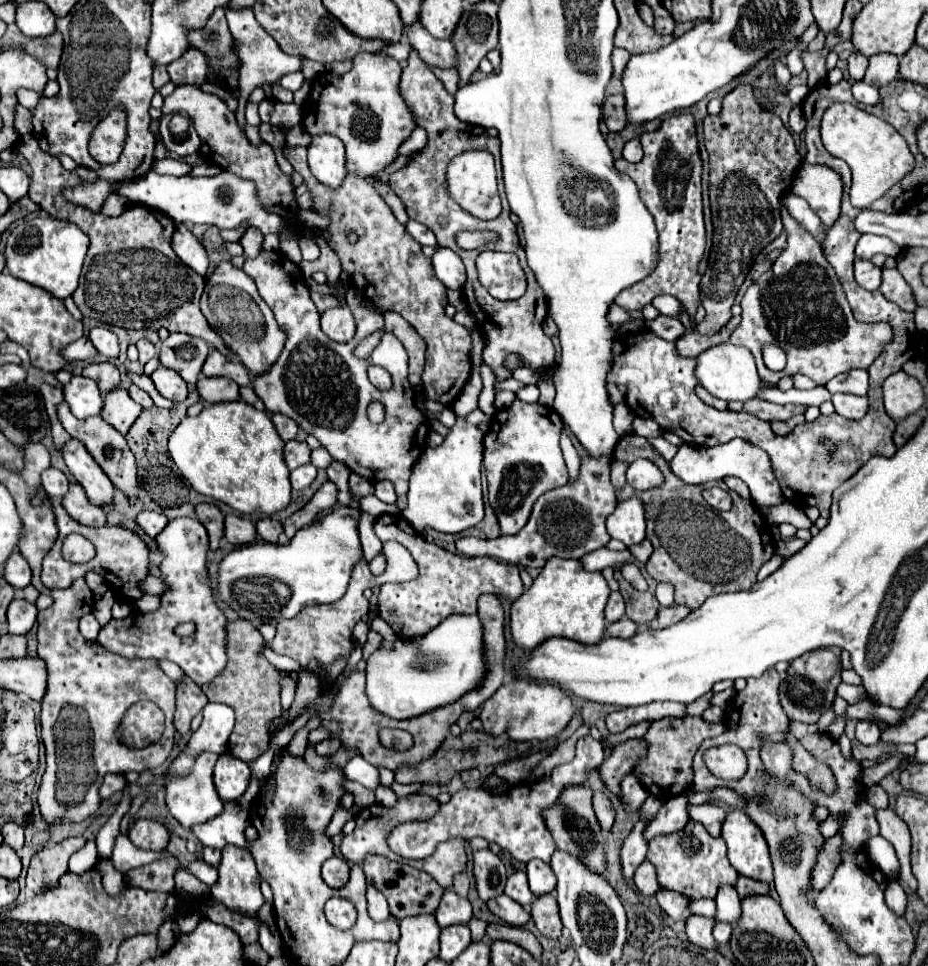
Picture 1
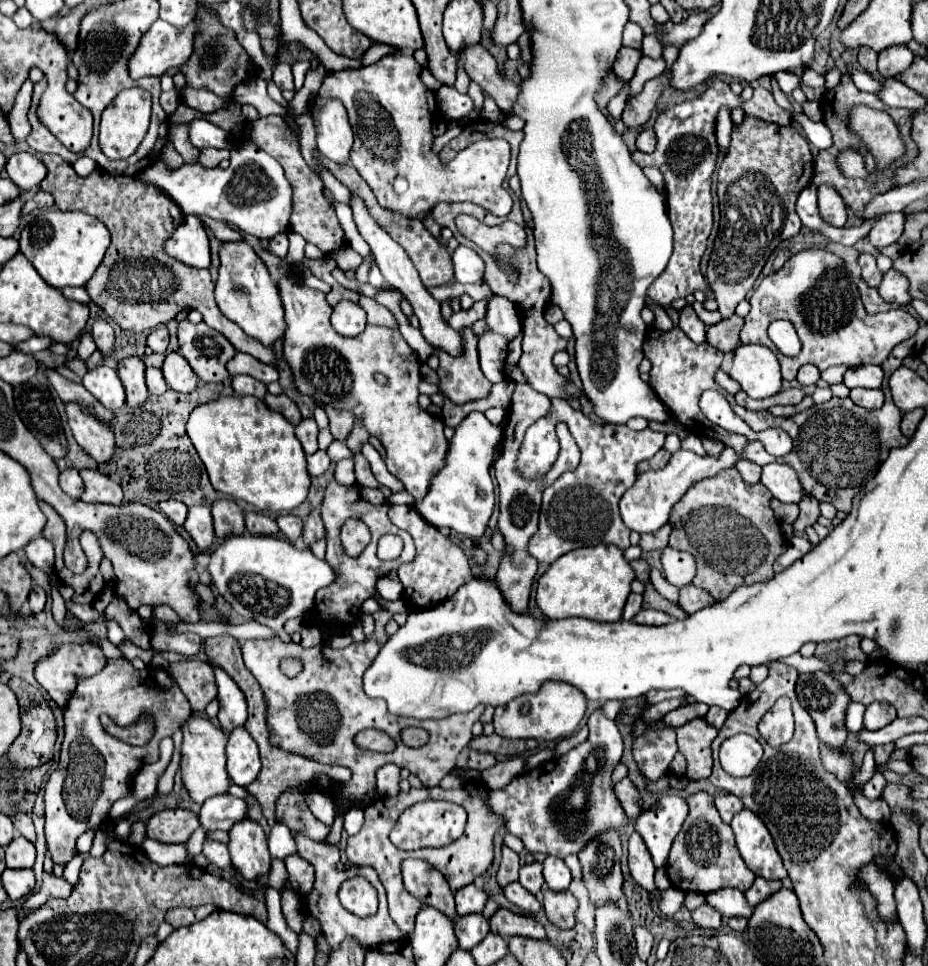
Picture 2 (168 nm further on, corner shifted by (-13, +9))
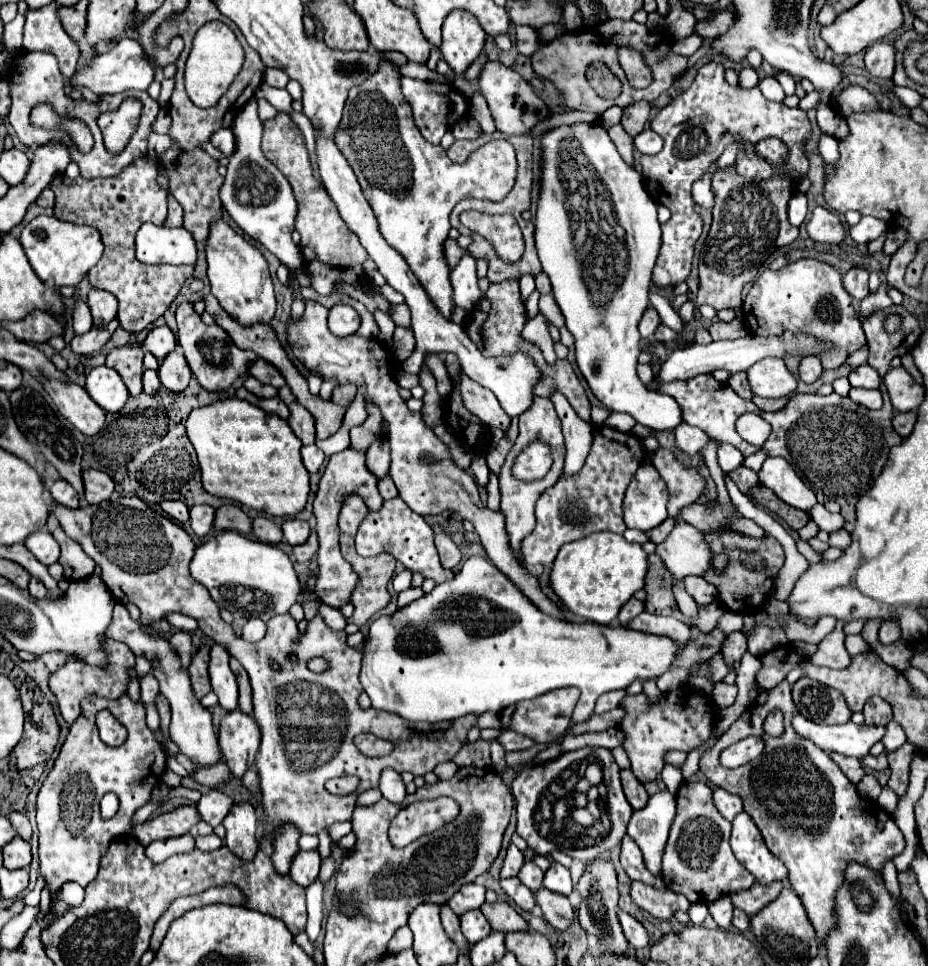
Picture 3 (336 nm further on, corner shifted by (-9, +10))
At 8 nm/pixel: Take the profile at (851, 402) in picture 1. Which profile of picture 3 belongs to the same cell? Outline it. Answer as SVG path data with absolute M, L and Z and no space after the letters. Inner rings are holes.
M852 388L850 390L850 398L860 404L866 406L870 410L880 410L882 408L882 394L880 390L864 390L864 388Z

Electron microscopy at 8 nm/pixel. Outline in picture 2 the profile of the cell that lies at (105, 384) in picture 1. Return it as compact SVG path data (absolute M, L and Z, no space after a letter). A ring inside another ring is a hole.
M102 317L94 319L92 337L96 341L96 347L102 353L110 353L112 351L112 347L114 347L114 329L110 327L110 323L106 319L102 319Z

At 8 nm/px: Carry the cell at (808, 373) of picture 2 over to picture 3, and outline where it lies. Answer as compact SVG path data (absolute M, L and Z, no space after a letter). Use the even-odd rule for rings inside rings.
M808 356L808 358L804 358L804 360L800 362L798 376L800 376L800 380L802 380L802 382L812 384L812 382L816 382L816 380L820 378L822 370L824 370L824 368L822 368L820 360L818 360L816 356Z

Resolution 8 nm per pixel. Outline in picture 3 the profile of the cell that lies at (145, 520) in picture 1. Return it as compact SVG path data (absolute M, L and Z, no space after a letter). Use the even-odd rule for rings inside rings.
M166 500L166 502L160 504L160 508L162 508L170 518L178 520L180 524L188 522L188 506L186 506L186 504L182 504L182 502L178 502L178 500Z

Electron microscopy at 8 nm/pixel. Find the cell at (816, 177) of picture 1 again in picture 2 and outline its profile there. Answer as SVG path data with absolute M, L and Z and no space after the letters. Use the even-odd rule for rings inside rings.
M820 185L818 187L818 211L820 217L832 225L832 227L844 227L846 225L846 205L832 187Z

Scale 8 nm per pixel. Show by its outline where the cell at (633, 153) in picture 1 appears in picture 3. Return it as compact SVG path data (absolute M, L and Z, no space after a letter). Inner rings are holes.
M646 128L634 138L634 146L642 154L658 154L662 148L662 138L652 128Z

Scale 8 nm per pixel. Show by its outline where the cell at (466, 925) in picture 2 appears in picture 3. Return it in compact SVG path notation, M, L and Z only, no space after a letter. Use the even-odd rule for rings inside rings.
M470 910L470 912L462 914L460 926L462 926L462 934L464 934L464 938L468 940L470 946L480 942L482 938L486 938L492 932L488 920L484 918L484 914L480 910Z

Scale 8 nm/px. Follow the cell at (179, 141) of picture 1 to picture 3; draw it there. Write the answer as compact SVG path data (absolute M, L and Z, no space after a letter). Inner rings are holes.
M222 128L220 132L214 132L214 136L210 136L210 142L226 156L234 152L234 134L230 128Z

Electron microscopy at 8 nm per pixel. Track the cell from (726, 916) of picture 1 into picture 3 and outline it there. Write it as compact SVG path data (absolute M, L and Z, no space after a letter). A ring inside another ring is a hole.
M724 896L720 900L716 900L716 904L708 904L708 910L712 914L712 918L716 920L716 924L720 928L730 928L730 920L732 920L732 900L730 896Z

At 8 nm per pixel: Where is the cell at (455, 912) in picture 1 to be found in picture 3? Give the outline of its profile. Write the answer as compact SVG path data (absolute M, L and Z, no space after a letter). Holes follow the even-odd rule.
M464 884L448 902L456 916L462 916L468 910L476 910L484 904L484 886L482 884Z

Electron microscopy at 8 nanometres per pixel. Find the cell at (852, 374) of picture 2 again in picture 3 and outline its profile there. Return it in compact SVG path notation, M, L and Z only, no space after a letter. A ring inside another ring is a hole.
M862 364L862 366L854 368L848 374L848 380L854 388L878 388L878 384L880 384L878 372L874 368L870 368L868 364Z

